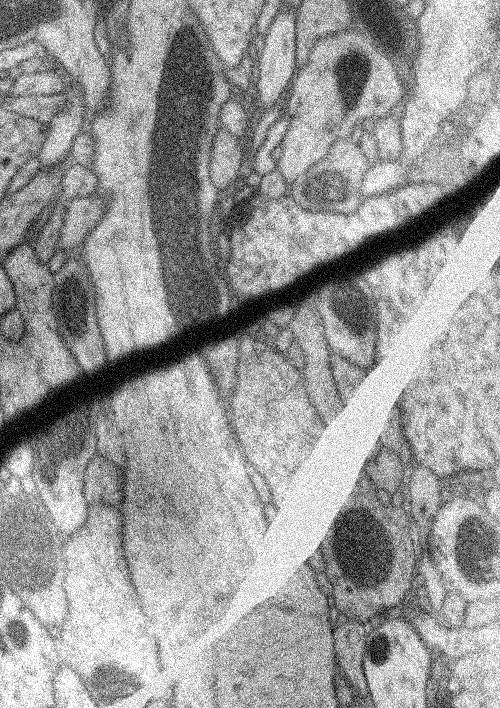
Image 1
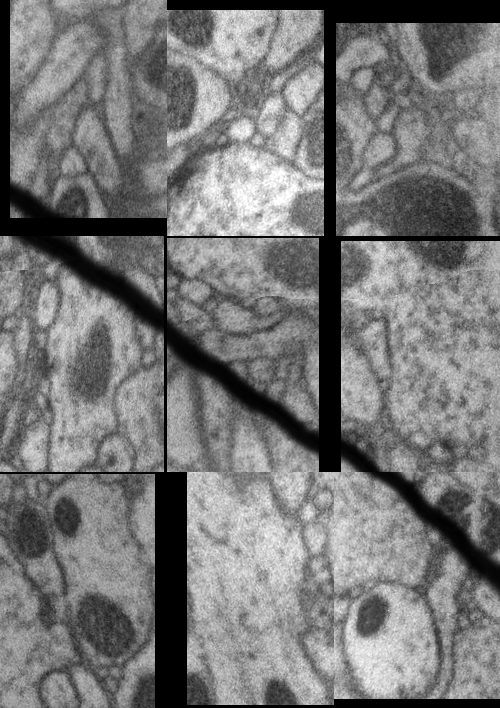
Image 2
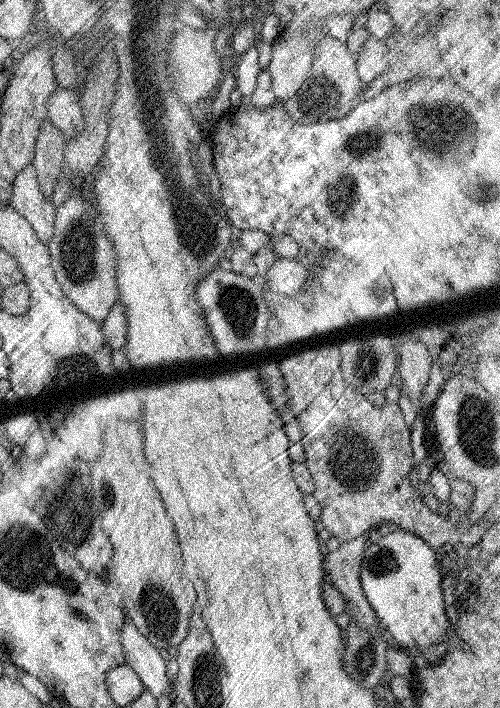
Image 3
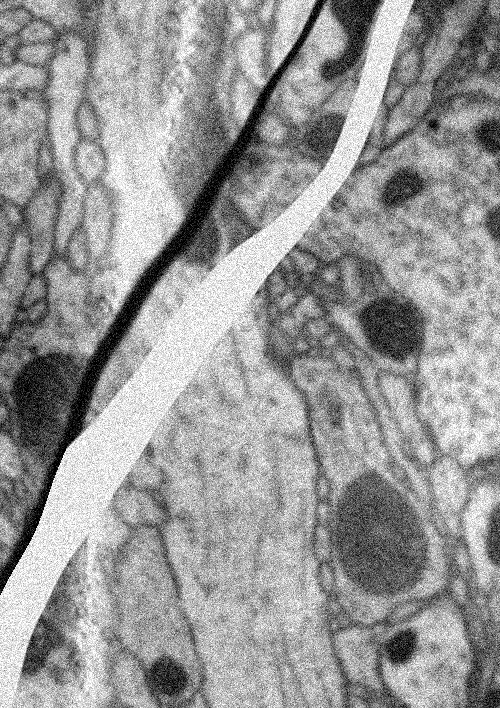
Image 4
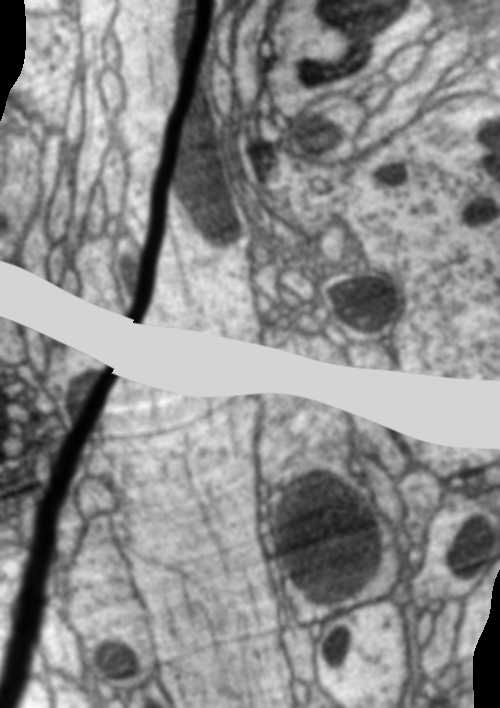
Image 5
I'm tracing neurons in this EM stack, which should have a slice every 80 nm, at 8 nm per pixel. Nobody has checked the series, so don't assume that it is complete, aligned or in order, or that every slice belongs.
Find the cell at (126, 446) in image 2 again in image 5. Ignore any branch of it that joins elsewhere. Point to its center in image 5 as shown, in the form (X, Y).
(96, 497)

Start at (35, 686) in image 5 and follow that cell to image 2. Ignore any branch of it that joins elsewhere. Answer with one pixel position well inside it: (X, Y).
(57, 691)

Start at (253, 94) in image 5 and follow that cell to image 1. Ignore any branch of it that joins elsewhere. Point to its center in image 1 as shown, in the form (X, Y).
(278, 58)

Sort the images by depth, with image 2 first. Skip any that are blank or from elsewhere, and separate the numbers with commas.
2, 3, 1, 4, 5

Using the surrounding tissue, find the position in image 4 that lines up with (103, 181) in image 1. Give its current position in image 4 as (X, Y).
(118, 158)

